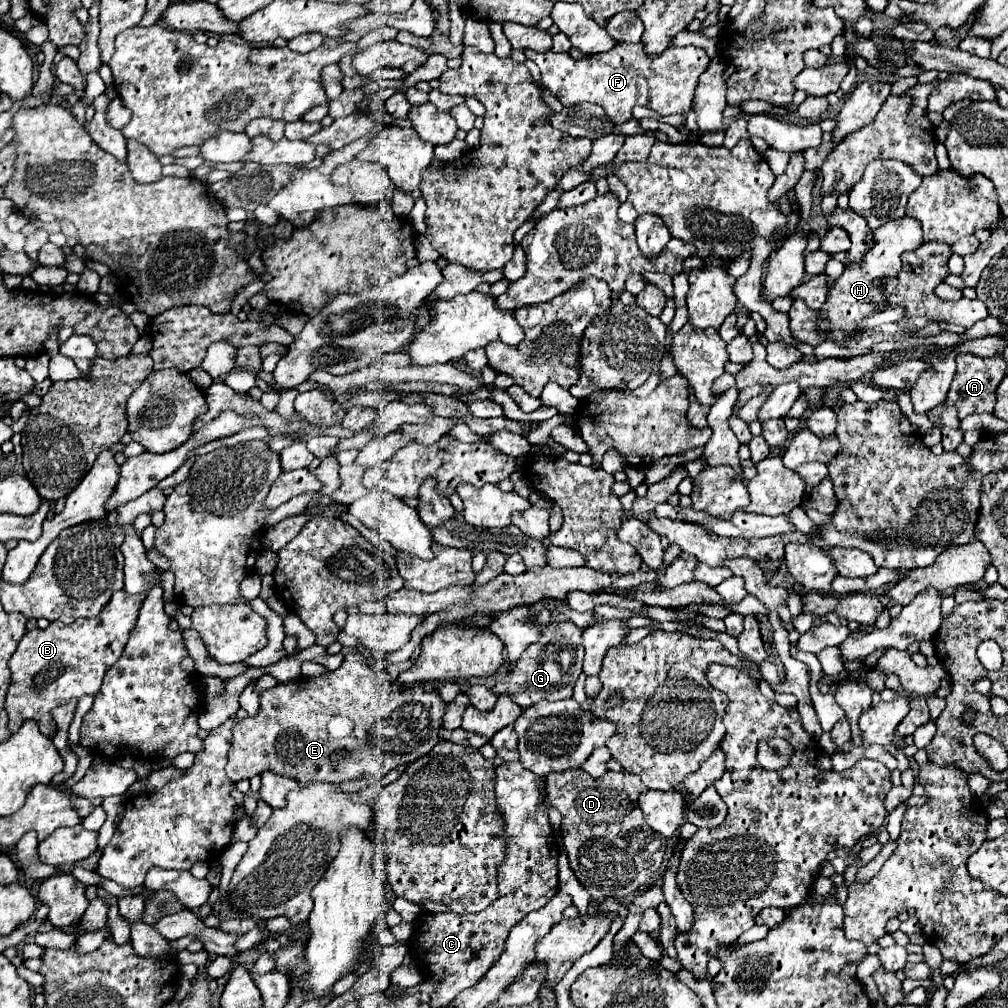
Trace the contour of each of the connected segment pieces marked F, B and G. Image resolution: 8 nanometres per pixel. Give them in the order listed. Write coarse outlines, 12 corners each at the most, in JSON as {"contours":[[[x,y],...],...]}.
{"contours":[[[697,46],[647,56],[525,50],[563,106],[599,104],[615,124],[631,108],[692,110],[709,56]],[[141,596],[27,630],[9,660],[9,730],[53,738],[51,688],[97,694]],[[543,628],[493,692],[529,708],[573,696],[582,630]]]}

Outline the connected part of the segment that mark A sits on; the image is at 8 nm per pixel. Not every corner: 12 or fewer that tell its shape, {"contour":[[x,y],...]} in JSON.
{"contour":[[957,356],[947,406],[959,418],[993,412],[999,356]]}

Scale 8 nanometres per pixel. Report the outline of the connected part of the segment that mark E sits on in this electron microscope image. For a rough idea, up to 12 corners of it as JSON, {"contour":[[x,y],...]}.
{"contour":[[363,652],[261,694],[227,776],[383,778],[443,726]]}

